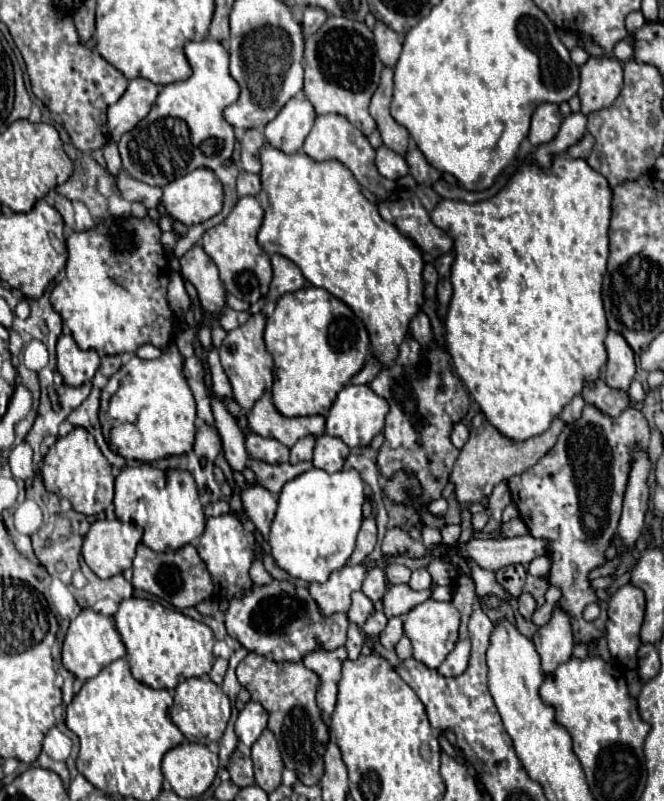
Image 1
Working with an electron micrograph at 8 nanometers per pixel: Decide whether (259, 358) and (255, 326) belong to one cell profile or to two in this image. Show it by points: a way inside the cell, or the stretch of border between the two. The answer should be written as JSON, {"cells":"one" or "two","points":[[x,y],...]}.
{"cells":"one","points":[[257,342]]}

